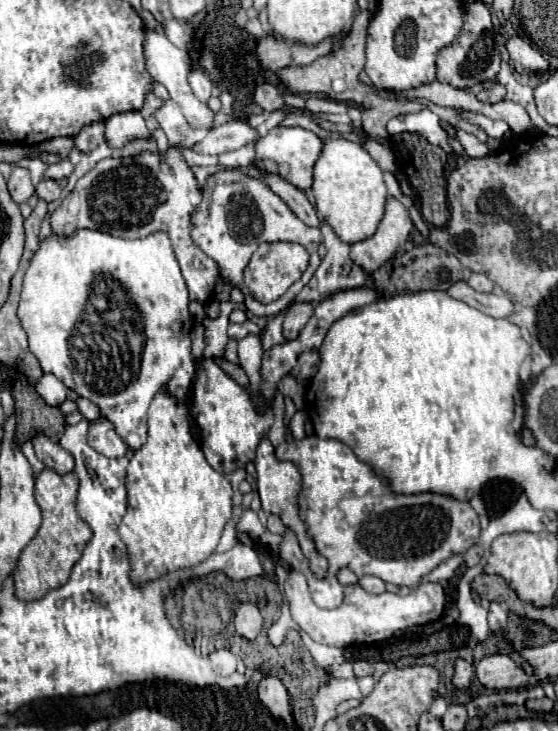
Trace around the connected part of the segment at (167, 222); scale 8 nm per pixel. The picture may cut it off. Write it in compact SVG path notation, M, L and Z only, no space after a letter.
M169 146L163 156L159 156L159 152L141 152L127 158L101 160L75 184L73 192L51 214L51 228L59 236L71 236L81 228L89 228L131 240L151 232L167 232L189 286L189 300L209 304L215 296L213 290L221 272L219 264L191 240L191 218L203 198L191 166L213 166L217 162L217 156L199 154L193 148L183 150L183 146Z

